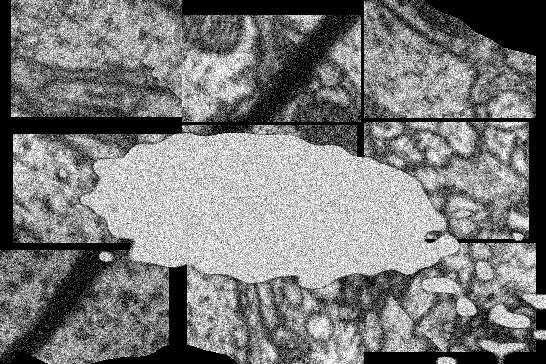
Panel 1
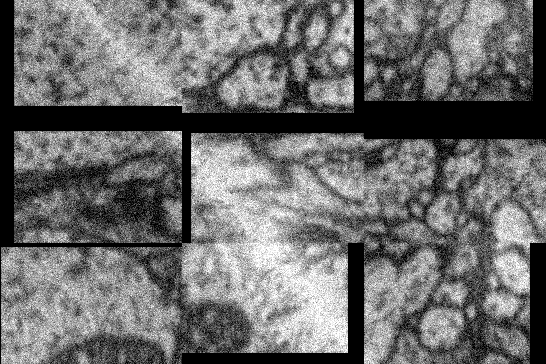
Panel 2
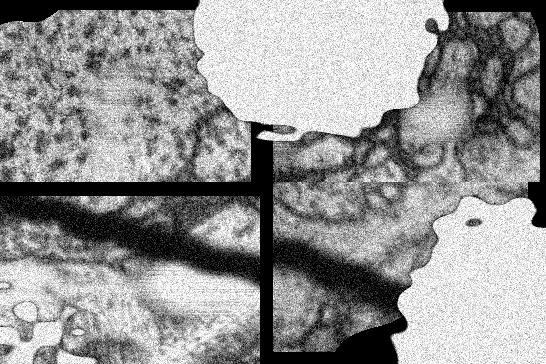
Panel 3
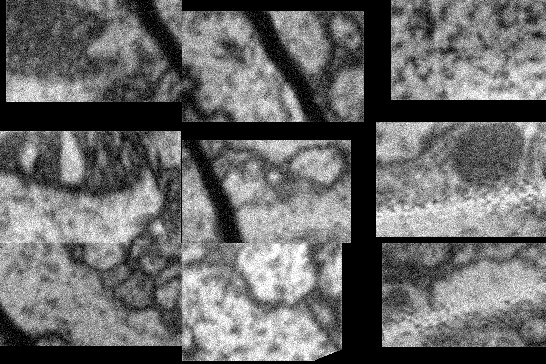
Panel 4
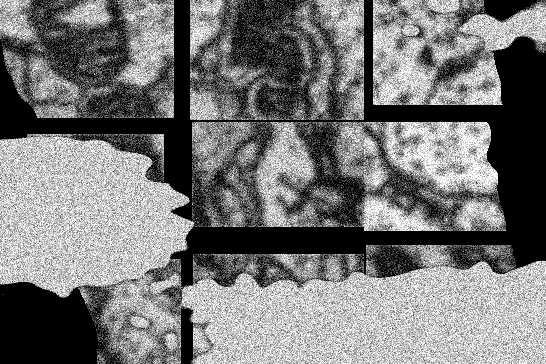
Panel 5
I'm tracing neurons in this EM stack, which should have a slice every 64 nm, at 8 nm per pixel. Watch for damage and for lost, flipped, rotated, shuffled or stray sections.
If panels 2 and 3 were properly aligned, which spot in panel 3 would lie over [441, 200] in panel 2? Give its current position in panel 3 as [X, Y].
[417, 193]

